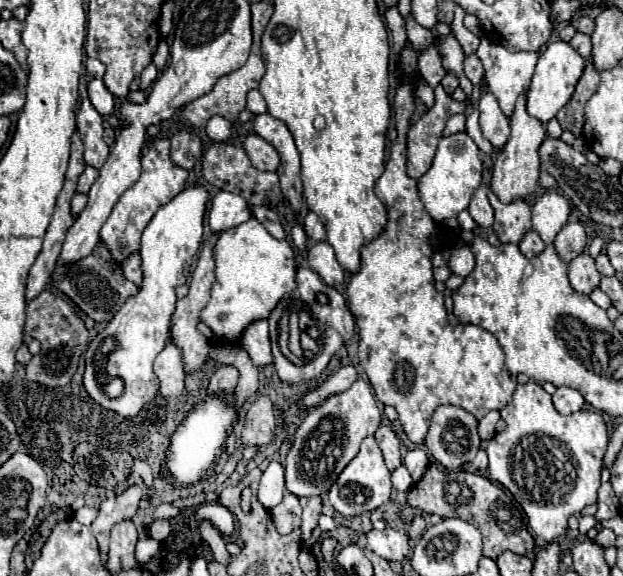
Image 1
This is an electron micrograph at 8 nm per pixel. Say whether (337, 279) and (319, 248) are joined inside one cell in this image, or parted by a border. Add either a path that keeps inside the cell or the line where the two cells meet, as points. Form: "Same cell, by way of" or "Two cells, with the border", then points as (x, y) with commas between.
Same cell, by way of (325, 266)

